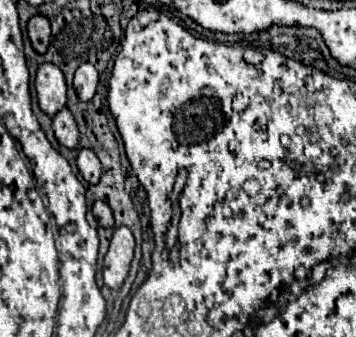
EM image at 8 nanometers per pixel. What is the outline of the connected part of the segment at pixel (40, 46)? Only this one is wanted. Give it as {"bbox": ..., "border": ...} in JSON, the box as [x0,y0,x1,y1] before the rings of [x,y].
{"bbox":[28,16,50,54],"border":[[[32,16],[28,22],[28,36],[30,36],[32,48],[38,54],[44,54],[50,42],[50,22],[44,16]]]}

